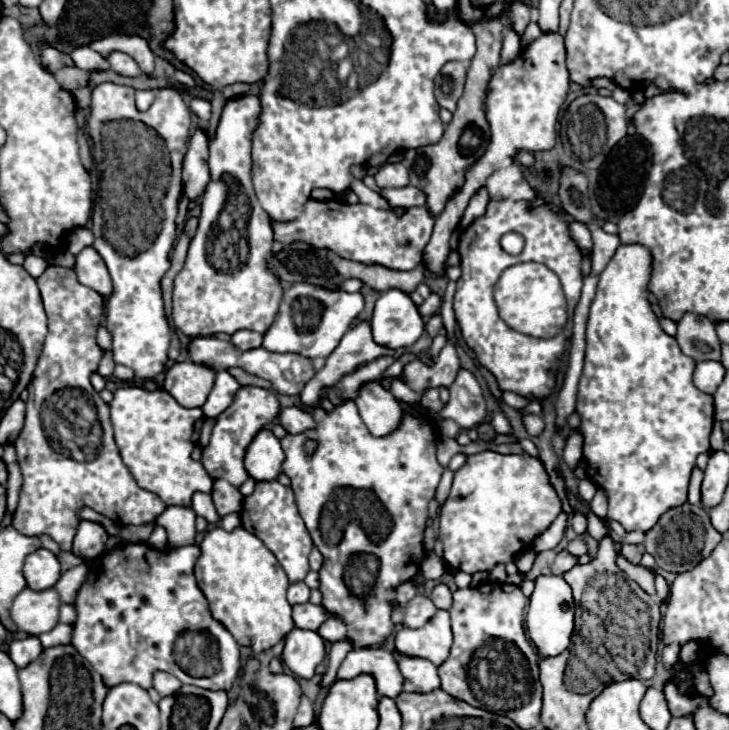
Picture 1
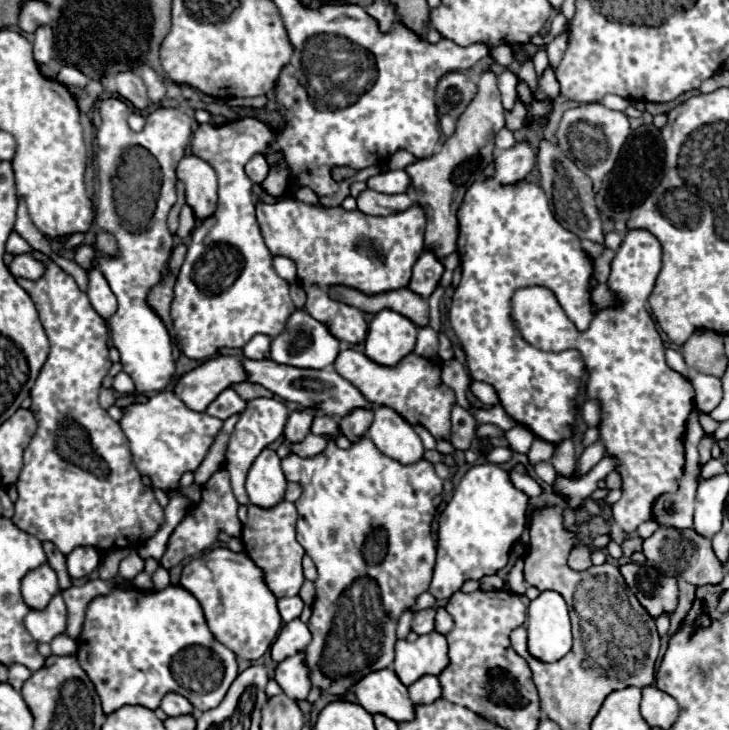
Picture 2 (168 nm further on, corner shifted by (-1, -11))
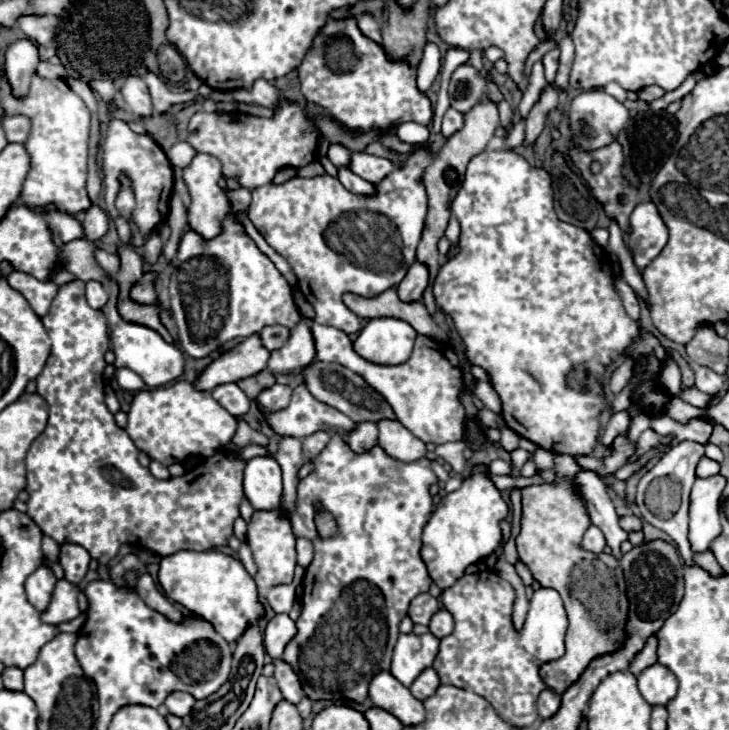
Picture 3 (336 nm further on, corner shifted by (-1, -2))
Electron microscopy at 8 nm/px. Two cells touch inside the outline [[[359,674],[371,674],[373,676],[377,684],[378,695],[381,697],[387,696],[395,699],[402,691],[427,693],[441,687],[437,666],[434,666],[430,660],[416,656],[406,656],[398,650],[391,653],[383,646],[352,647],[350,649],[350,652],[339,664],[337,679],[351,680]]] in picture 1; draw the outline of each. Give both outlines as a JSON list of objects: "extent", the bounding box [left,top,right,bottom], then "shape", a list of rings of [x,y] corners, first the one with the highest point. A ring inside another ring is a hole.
[{"extent":[337,646,403,697],"shape":[[[383,646],[352,647],[339,664],[337,679],[351,680],[359,674],[371,674],[375,679],[378,695],[398,697],[403,690],[403,676],[393,653]]]},{"extent":[393,652,441,693],"shape":[[[393,652],[394,660],[403,676],[403,691],[408,693],[433,692],[441,687],[441,680],[430,660],[416,656],[406,656],[402,652]]]}]

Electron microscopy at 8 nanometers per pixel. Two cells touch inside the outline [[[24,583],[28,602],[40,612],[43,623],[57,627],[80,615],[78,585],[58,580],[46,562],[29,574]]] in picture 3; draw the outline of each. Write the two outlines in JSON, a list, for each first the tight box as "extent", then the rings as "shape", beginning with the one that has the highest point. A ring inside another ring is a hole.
[{"extent":[24,562,58,613],"shape":[[[46,562],[25,579],[24,588],[28,602],[40,613],[49,606],[57,582],[58,578],[54,576],[53,570]]]},{"extent":[40,579,80,627],"shape":[[[66,579],[58,580],[49,606],[40,613],[41,621],[57,627],[63,622],[71,622],[77,618],[80,615],[80,608],[77,605],[79,592],[78,585],[71,584]]]}]

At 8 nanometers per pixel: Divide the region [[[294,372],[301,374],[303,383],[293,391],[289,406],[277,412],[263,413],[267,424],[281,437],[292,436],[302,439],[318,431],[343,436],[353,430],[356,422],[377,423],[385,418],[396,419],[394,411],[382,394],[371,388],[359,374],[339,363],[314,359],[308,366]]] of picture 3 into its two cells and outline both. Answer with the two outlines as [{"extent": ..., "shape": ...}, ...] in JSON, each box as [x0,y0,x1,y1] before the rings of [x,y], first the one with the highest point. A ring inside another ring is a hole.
[{"extent":[294,359,396,422],"shape":[[[314,359],[311,364],[294,371],[295,374],[301,374],[303,383],[310,394],[319,402],[327,406],[332,406],[339,412],[349,416],[353,422],[373,421],[378,422],[382,419],[396,419],[391,406],[383,398],[382,394],[371,388],[359,374],[341,366],[339,363],[323,362]]]},{"extent":[263,383,356,439],"shape":[[[301,383],[292,393],[289,406],[283,410],[273,413],[263,413],[264,419],[276,434],[283,436],[292,436],[299,439],[306,438],[311,434],[324,431],[330,434],[338,433],[339,435],[348,435],[353,430],[356,422],[353,422],[349,416],[339,412],[332,406],[327,406],[319,402],[310,394],[308,388]]]}]

